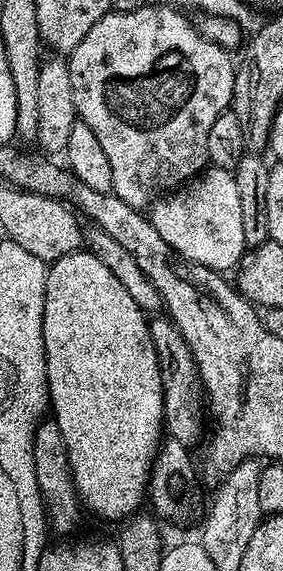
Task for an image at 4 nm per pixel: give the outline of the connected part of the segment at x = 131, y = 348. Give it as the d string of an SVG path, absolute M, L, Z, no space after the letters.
M78 252L63 256L59 261L48 267L45 276L45 303L43 304L43 344L45 345L45 383L49 385L49 405L52 421L59 424L59 432L63 432L63 444L67 448L69 467L73 483L77 489L77 496L86 511L98 514L101 518L128 519L142 509L147 498L149 485L149 470L153 467L153 457L163 441L163 427L165 413L163 412L163 382L159 372L159 360L155 348L151 344L149 323L146 311L137 307L135 300L131 300L131 292L123 288L115 276L97 259L92 252Z

